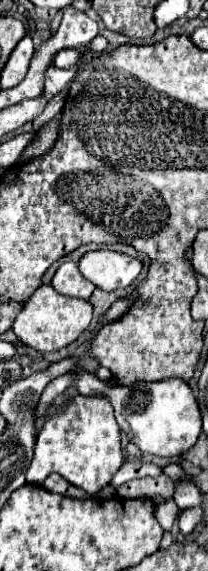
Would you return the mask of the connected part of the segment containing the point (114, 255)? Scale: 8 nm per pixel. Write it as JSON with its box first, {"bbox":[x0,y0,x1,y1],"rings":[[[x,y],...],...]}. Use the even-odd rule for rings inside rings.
{"bbox":[78,250,142,292],"rings":[[[94,250],[80,258],[78,268],[86,280],[110,292],[116,288],[128,288],[138,278],[142,264],[136,258],[114,250]]]}

